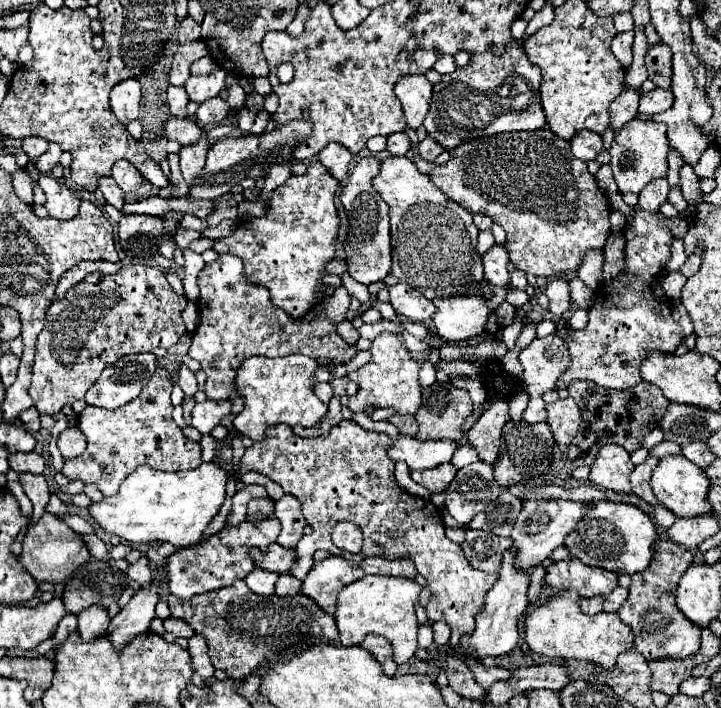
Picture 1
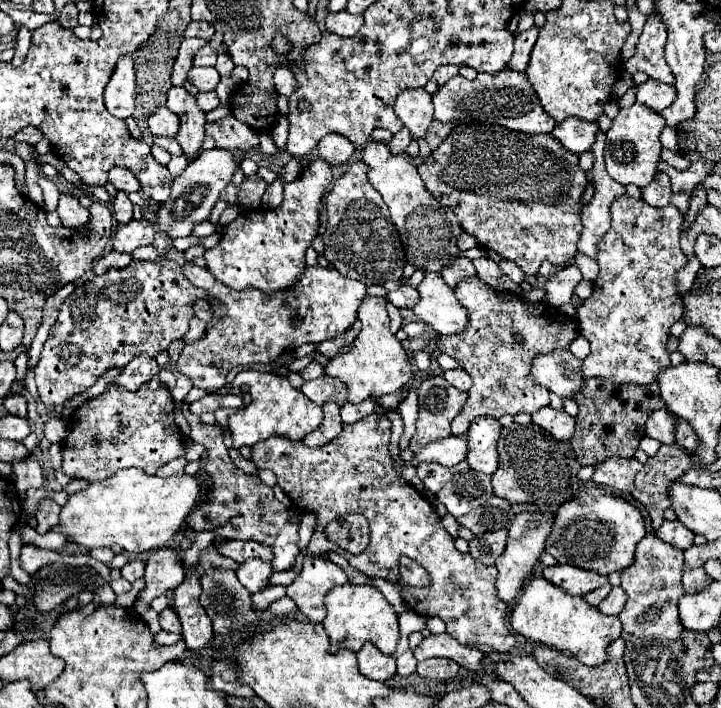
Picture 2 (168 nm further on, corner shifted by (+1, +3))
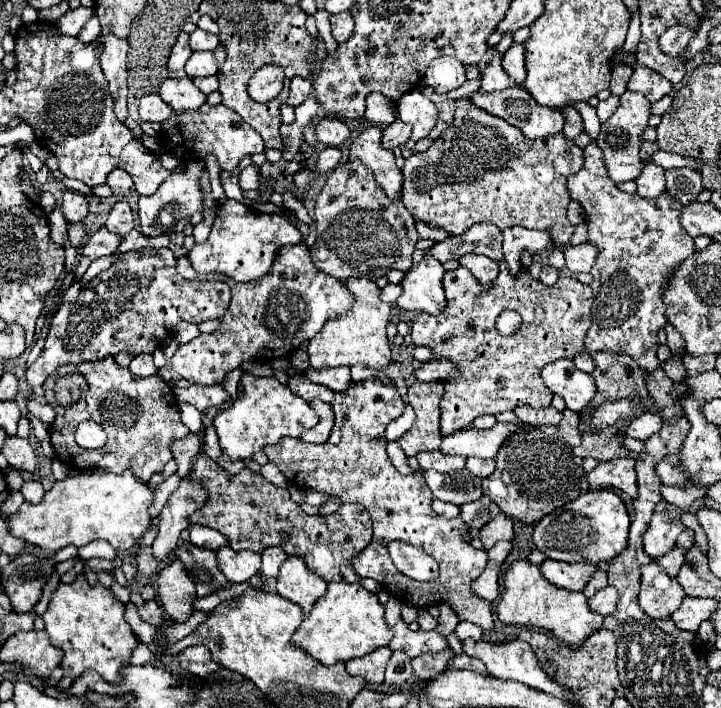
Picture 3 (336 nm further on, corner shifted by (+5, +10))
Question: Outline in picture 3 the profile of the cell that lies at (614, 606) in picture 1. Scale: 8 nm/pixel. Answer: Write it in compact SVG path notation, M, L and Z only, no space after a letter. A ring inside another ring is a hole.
M606 586L602 590L598 590L590 600L588 606L592 612L600 614L600 616L610 616L616 610L616 602L618 602L618 592L612 586Z

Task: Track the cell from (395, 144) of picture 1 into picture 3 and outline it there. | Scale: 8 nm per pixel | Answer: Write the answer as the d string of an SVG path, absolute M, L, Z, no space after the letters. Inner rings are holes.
M396 120L392 124L388 124L384 128L384 134L382 134L382 148L398 148L398 146L404 146L408 140L410 140L410 124L404 124L402 120Z

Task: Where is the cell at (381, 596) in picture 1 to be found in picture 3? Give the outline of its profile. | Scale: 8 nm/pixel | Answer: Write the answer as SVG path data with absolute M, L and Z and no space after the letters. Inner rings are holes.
M330 582L326 596L314 604L312 612L302 620L300 628L292 636L292 646L302 648L320 664L332 666L336 662L348 662L352 658L366 656L376 648L388 646L392 632L384 620L384 608L378 596L362 588L360 584Z

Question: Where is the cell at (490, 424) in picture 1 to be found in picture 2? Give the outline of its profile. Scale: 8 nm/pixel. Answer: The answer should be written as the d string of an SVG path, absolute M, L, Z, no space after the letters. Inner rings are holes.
M474 419L468 429L468 455L466 461L474 471L492 475L498 469L498 437L502 425L498 419Z

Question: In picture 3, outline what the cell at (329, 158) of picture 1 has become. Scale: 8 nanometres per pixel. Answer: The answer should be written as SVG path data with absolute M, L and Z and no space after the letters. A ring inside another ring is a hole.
M326 116L316 124L316 138L326 146L338 146L348 140L348 126L336 116Z

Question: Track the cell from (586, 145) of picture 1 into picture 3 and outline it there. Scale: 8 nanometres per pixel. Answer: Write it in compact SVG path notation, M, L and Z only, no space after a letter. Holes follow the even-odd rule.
M566 106L566 108L562 108L560 112L562 112L564 120L566 120L566 124L564 124L564 136L570 138L570 140L574 140L574 138L584 130L582 118L580 118L580 114L578 114L572 106Z

